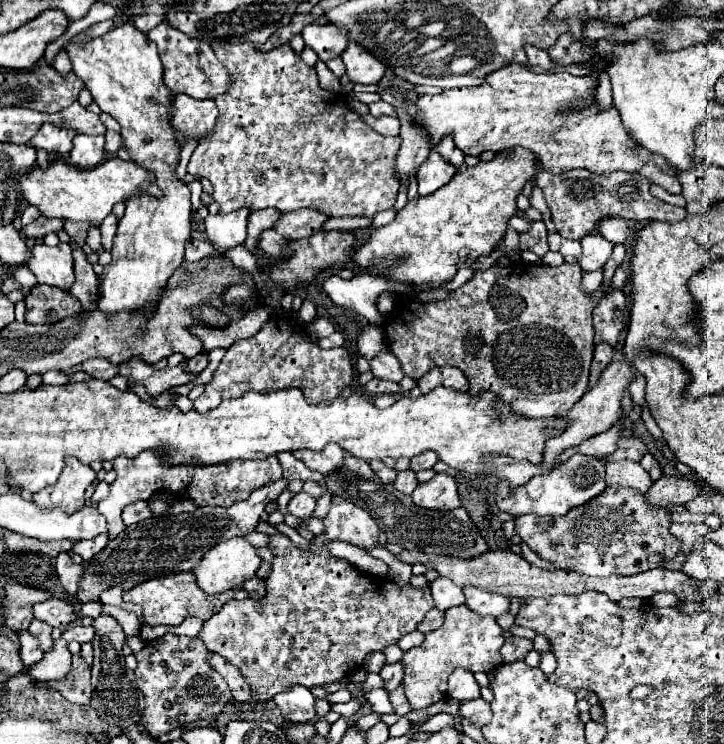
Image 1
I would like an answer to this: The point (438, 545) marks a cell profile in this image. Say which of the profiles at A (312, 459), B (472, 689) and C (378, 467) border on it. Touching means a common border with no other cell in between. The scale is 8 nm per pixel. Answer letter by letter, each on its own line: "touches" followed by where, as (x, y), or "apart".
A: touches (339, 469)
B: apart
C: touches (377, 475)

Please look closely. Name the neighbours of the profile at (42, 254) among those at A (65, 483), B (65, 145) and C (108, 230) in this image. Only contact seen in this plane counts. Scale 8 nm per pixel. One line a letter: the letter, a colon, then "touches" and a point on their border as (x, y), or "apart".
A: apart
B: apart
C: apart

